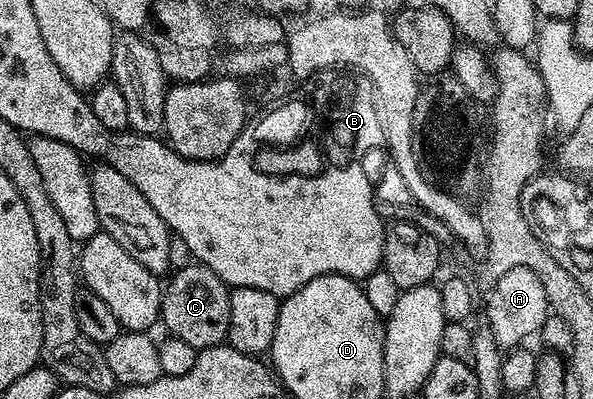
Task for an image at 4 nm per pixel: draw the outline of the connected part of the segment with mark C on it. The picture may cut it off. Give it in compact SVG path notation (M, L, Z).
M193 265L184 267L170 283L165 283L160 322L170 329L167 331L173 337L188 340L188 344L199 351L210 346L221 346L227 341L231 287L207 266Z

